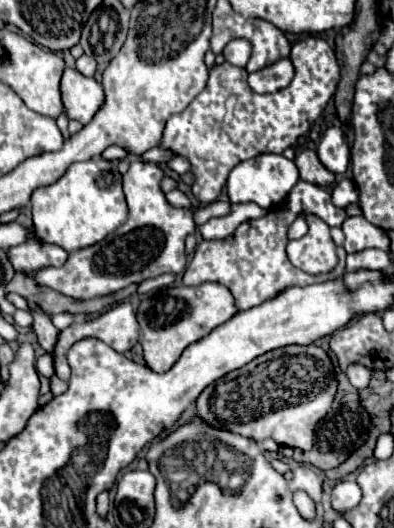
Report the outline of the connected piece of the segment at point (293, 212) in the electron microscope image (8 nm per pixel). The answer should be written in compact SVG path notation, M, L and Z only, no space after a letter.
M299 180L295 184L295 188L289 192L285 208L277 206L259 220L243 222L229 238L203 240L197 246L195 256L183 274L183 284L185 286L199 286L203 282L223 284L233 294L233 300L237 302L237 310L247 310L247 308L259 306L261 302L277 296L281 290L285 290L289 286L307 286L307 284L315 284L315 282L341 278L345 272L345 252L339 252L339 268L333 268L327 274L305 274L299 268L291 266L291 262L285 254L285 246L289 242L287 228L303 212L319 216L329 226L341 226L343 220L347 218L345 210L333 206L331 194L325 188Z

